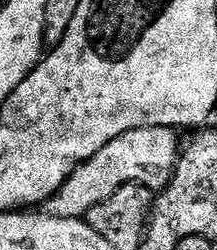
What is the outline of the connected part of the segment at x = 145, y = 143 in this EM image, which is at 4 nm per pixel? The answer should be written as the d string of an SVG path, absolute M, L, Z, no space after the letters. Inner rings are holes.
M151 126L134 128L106 144L102 152L90 156L64 181L62 188L46 203L47 213L59 218L84 218L94 204L110 200L118 188L126 184L138 183L153 192L159 192L168 185L172 173L176 171L176 162L180 158L182 138L171 126Z

